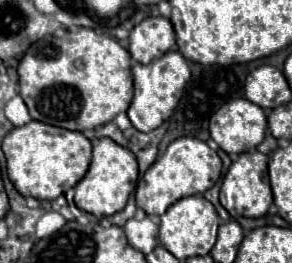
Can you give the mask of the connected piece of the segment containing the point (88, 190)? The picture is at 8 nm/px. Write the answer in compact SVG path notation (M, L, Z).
M101 138L93 146L93 160L91 160L87 174L75 186L75 204L77 204L77 208L81 208L97 218L111 216L125 208L129 194L137 186L137 178L139 178L139 168L137 168L137 160L133 156L133 152L119 146L111 138Z

